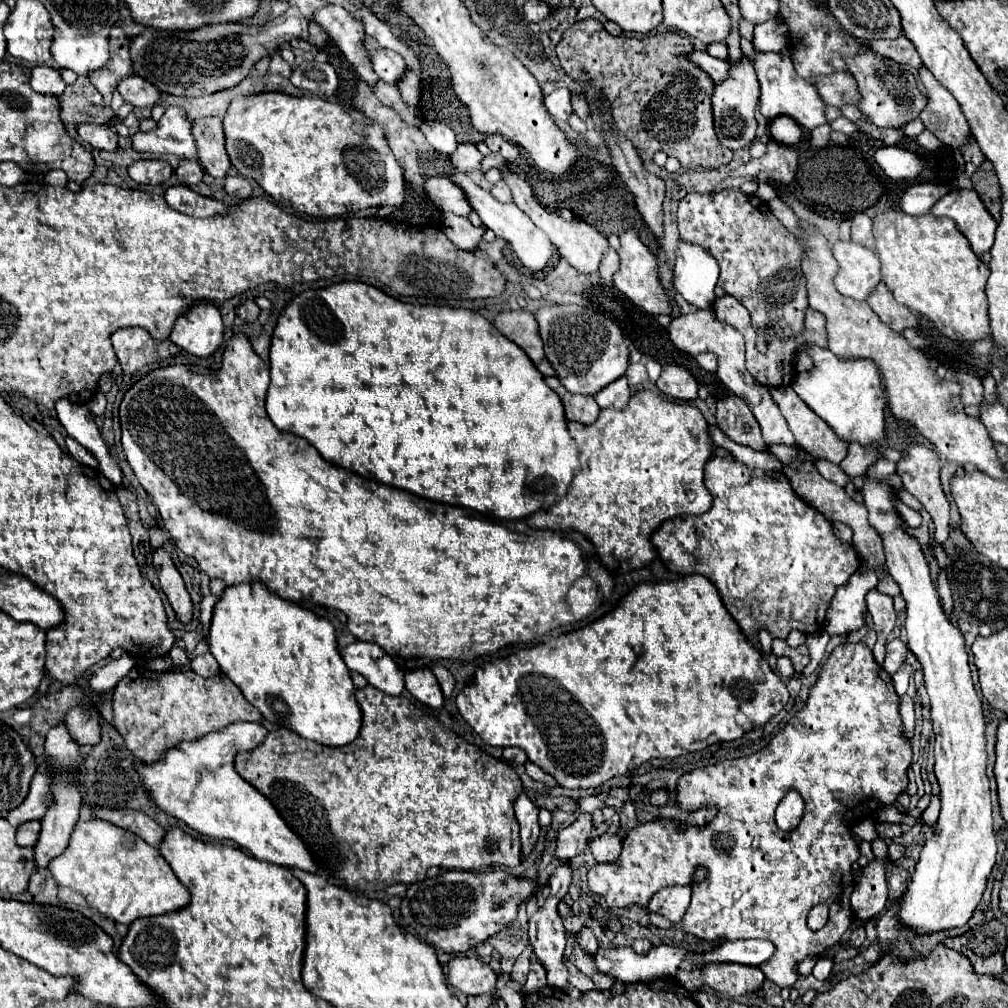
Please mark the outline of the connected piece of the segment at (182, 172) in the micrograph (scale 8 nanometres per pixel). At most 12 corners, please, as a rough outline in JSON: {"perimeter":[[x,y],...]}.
{"perimeter":[[181,160],[175,170],[181,184],[197,186],[203,178],[201,166]]}

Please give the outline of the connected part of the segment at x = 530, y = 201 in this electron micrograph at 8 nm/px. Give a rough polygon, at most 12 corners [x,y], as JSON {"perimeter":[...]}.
{"perimeter":[[523,176],[501,178],[513,202],[581,274],[599,272],[609,242],[581,220],[563,220],[535,200]]}

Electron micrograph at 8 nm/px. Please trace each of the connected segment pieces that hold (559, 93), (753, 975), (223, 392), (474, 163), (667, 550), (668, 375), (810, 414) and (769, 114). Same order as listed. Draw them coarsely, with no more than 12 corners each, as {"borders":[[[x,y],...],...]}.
{"borders":[[[569,90],[545,96],[545,108],[555,120],[573,114]],[[711,962],[701,972],[679,970],[689,992],[707,984],[727,998],[757,992],[757,966]],[[247,334],[151,370],[121,446],[227,586],[403,672],[531,642],[613,578],[333,466]],[[459,144],[449,156],[455,170],[481,170],[483,156],[473,144]],[[723,448],[651,544],[745,636],[819,632],[861,566],[785,474]],[[665,366],[655,384],[677,400],[695,400],[700,386],[688,370]],[[791,386],[769,394],[799,448],[839,464],[845,444]],[[785,54],[753,56],[761,114],[791,116],[807,130],[827,124],[815,84],[793,72]]]}

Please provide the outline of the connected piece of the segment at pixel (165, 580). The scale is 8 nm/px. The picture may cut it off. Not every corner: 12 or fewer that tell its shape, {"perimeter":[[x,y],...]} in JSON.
{"perimeter":[[167,550],[153,552],[161,590],[177,618],[193,618],[191,598]]}

